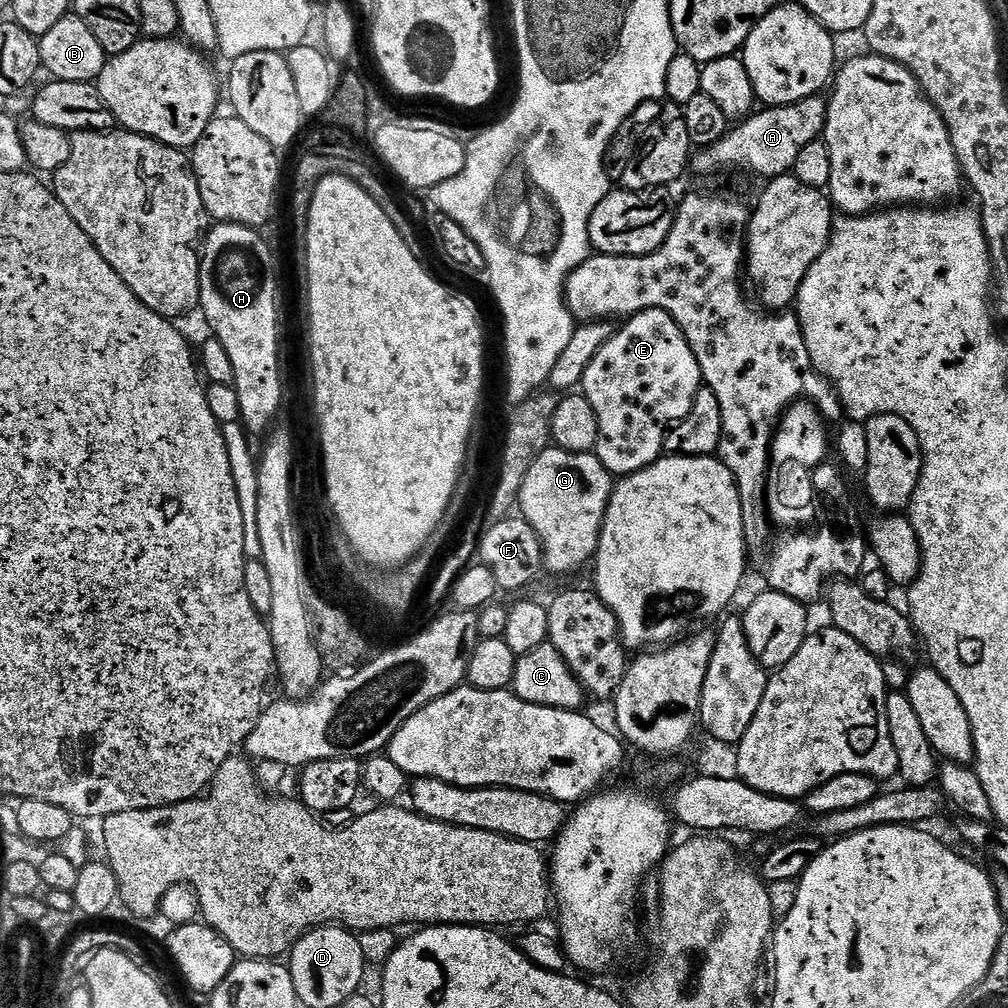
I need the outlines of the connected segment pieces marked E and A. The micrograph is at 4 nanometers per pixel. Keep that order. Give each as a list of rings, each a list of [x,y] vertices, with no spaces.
[[[645,308],[621,324],[624,325],[617,327],[602,350],[598,350],[582,381],[582,394],[590,406],[594,406],[594,414],[598,414],[598,442],[594,455],[616,478],[633,476],[661,459],[669,428],[690,414],[690,406],[694,406],[694,398],[702,387],[698,358],[694,358],[694,350],[690,350],[684,332],[670,314],[657,308]]]
[[[823,95],[811,96],[802,102],[768,106],[760,111],[764,112],[757,111],[741,119],[733,132],[726,133],[709,148],[701,152],[699,149],[690,161],[691,171],[696,171],[700,176],[712,176],[715,172],[732,172],[735,168],[745,168],[763,178],[789,175],[796,167],[798,154],[802,154],[810,142],[821,139],[828,117],[828,100]]]

